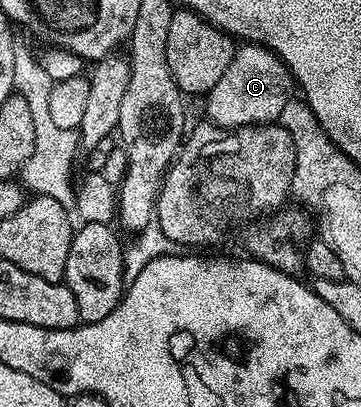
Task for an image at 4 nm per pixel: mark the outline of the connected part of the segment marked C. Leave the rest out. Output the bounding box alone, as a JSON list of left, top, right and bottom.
[204,43,295,128]

